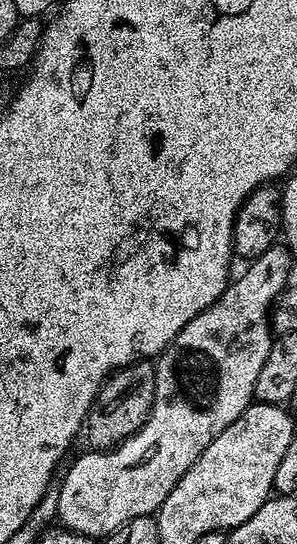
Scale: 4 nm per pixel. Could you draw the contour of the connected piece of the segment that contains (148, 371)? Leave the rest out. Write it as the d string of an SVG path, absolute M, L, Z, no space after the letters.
M151 360L133 361L111 373L104 380L94 403L88 412L86 437L93 450L107 451L116 448L130 435L134 435L147 423L156 394L156 366Z

